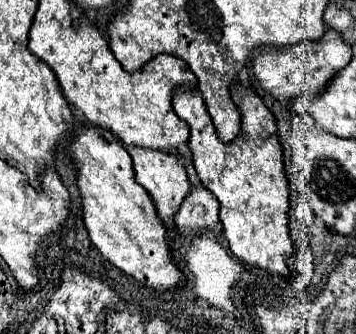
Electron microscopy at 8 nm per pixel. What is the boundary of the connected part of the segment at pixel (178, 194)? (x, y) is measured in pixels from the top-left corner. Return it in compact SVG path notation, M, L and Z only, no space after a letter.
M131 147L127 151L133 157L133 169L135 169L137 183L151 195L151 199L153 199L153 203L157 207L159 217L165 223L171 223L171 219L175 217L175 213L179 211L179 207L183 203L183 197L187 197L191 193L191 183L187 179L185 167L171 153L153 151L153 149L139 149L139 147Z

